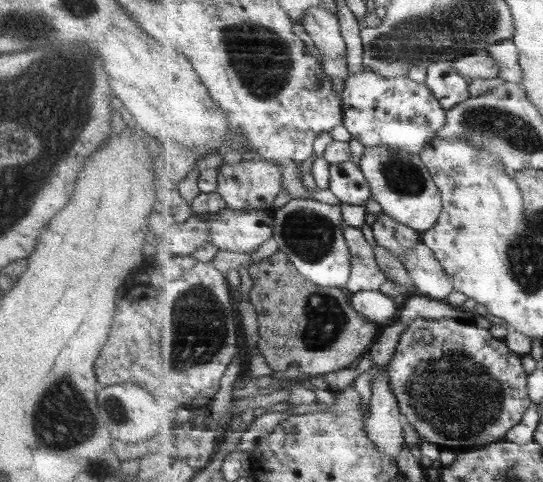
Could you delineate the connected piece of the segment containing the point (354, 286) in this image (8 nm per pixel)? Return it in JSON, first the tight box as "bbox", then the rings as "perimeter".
{"bbox":[343,225,388,294],"perimeter":[[[345,225],[343,231],[352,253],[353,264],[352,274],[346,286],[346,290],[349,294],[362,291],[380,291],[380,287],[388,280],[388,276],[385,275],[385,272],[382,272],[380,265],[377,263],[374,248],[366,242],[366,238],[364,238],[364,234],[362,234],[360,228]]]}

